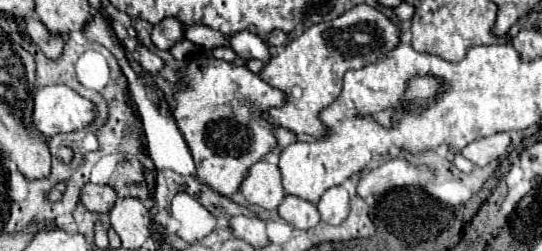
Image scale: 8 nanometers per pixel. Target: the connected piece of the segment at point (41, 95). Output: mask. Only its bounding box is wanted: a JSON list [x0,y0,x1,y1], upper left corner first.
[34,84,96,136]

